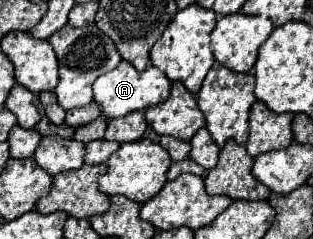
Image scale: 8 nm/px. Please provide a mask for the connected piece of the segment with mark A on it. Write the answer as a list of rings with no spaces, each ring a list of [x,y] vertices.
[[[120,61],[120,65],[116,69],[98,77],[96,83],[92,85],[92,89],[94,89],[94,101],[100,105],[102,115],[106,119],[116,119],[116,117],[124,117],[132,111],[142,111],[146,107],[162,103],[170,95],[170,81],[156,67],[148,67],[140,73],[128,61]]]

